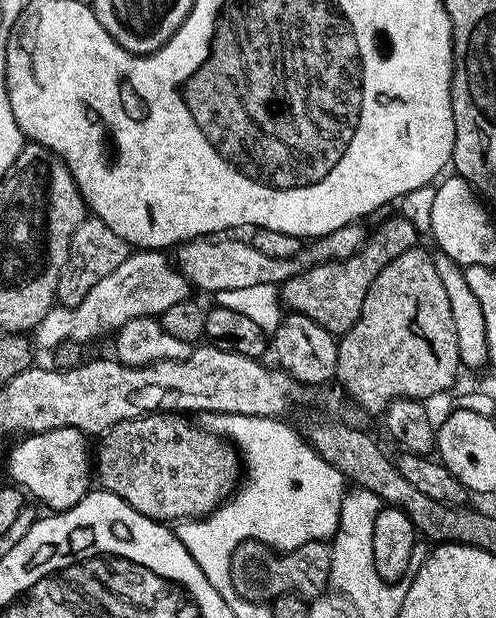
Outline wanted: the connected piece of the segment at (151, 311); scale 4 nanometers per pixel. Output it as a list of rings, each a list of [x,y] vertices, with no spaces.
[[[156,249],[130,252],[129,257],[123,259],[123,263],[119,263],[119,267],[111,271],[111,275],[103,275],[103,279],[99,279],[99,283],[95,283],[95,287],[91,287],[91,291],[87,291],[87,295],[83,295],[79,303],[54,304],[36,327],[36,344],[41,344],[42,350],[52,350],[64,341],[88,343],[96,337],[108,338],[131,319],[160,318],[167,307],[189,299],[191,286],[188,279],[165,256],[164,252]]]

